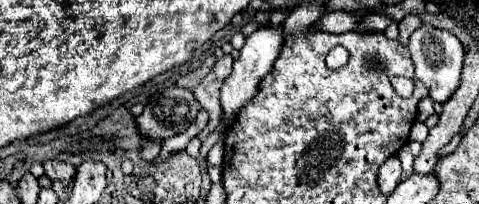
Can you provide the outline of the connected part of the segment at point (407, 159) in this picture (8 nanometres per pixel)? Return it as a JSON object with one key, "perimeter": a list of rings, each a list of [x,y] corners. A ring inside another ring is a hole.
{"perimeter":[[[404,145],[404,149],[400,149],[398,157],[400,157],[400,161],[402,161],[404,177],[412,175],[412,163],[414,163],[414,157],[412,157],[412,153],[410,153],[410,147],[408,147],[408,145]]]}

